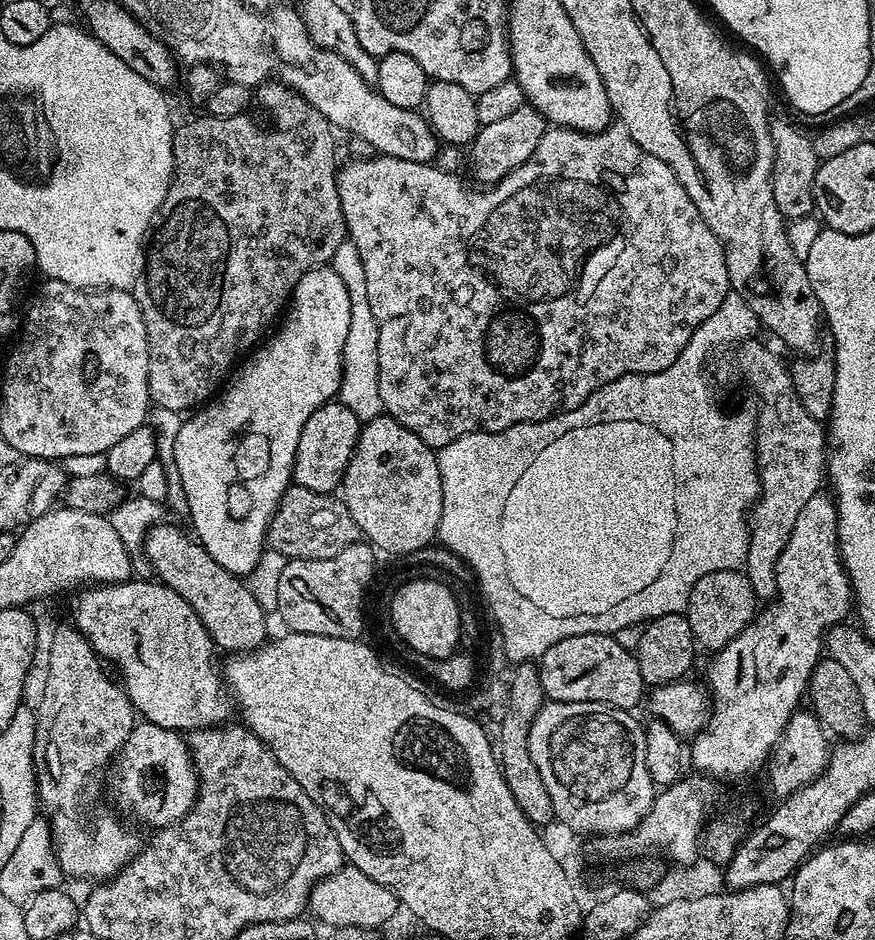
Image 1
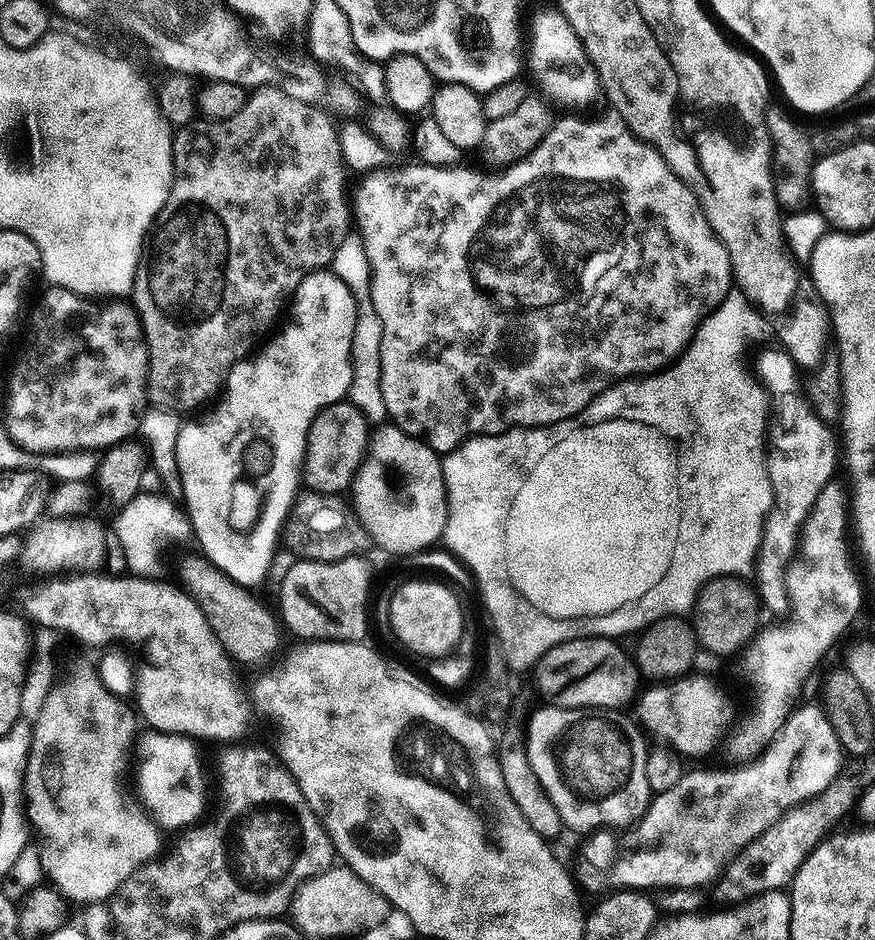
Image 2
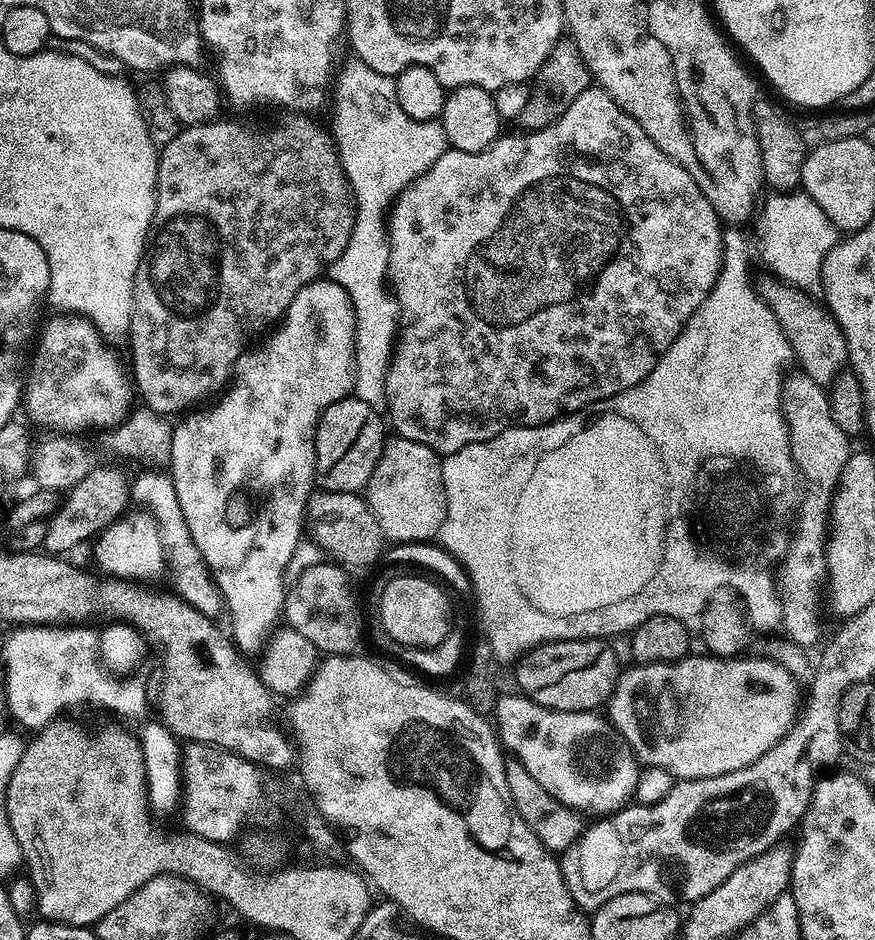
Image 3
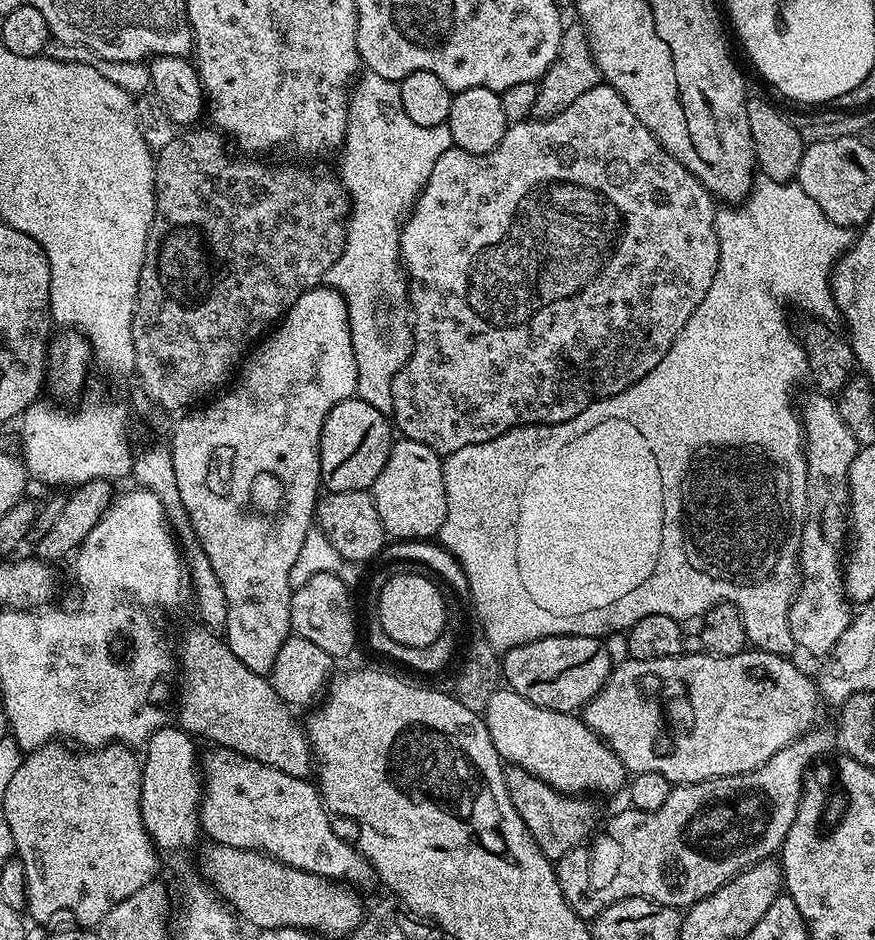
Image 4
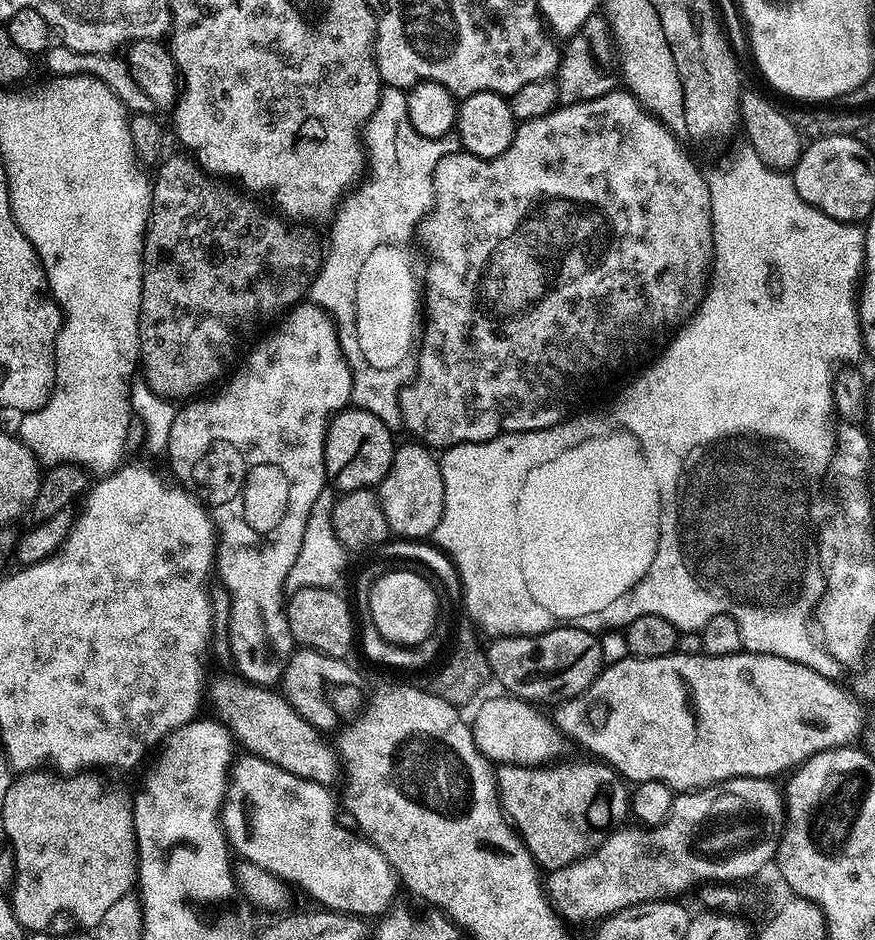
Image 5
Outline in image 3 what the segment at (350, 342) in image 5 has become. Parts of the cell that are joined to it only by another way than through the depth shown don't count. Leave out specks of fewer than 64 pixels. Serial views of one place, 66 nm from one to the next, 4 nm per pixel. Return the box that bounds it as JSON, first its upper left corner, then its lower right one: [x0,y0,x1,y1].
[330,58,449,410]

